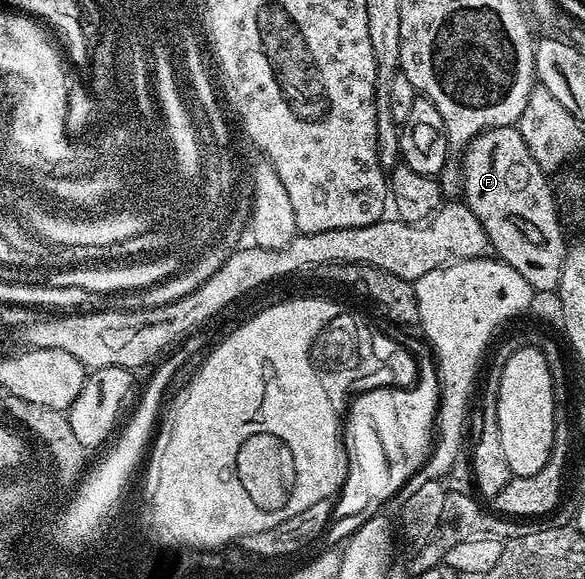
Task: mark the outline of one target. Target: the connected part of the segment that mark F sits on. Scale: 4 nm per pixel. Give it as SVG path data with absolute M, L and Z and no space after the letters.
M507 125L486 129L472 140L462 153L460 170L463 175L464 204L479 220L495 256L514 267L537 291L553 292L561 279L561 271L568 248L558 219L558 201L548 181L549 176L534 159L517 126Z

